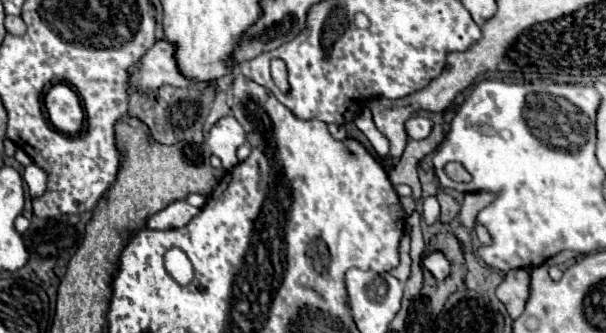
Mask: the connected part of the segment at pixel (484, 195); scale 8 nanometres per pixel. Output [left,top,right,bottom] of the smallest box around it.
[460,192,498,226]

